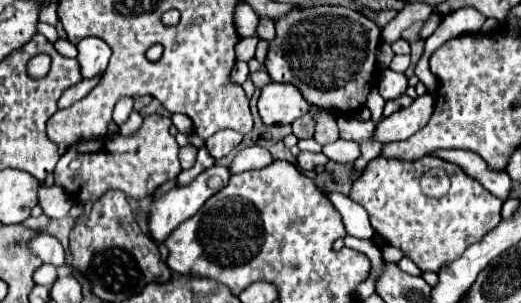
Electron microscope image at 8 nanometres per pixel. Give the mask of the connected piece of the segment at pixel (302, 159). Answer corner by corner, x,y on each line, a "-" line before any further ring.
301,153
297,157
297,165
303,169
303,171
311,171
315,169
317,165
325,165
327,163
327,157
323,153

